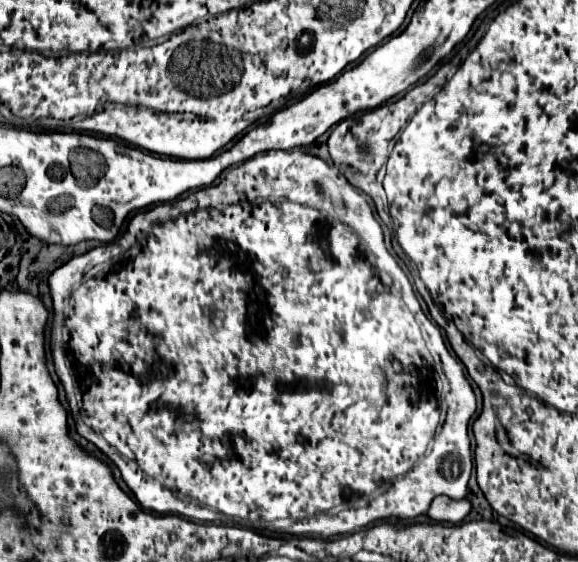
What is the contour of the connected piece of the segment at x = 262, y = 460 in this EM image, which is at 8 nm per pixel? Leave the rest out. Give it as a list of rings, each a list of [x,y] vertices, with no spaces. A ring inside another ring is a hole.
[[[333,128],[314,144],[299,147],[303,152],[299,148],[261,152],[247,162],[229,168],[219,184],[197,189],[187,198],[137,212],[113,246],[99,246],[81,256],[73,256],[49,276],[53,300],[51,354],[59,382],[65,388],[75,430],[95,444],[119,468],[121,478],[145,510],[159,514],[181,514],[197,522],[237,524],[255,530],[271,528],[271,534],[279,532],[297,537],[331,538],[352,534],[379,520],[415,518],[427,512],[429,504],[439,494],[445,494],[453,500],[467,496],[467,484],[471,476],[471,442],[467,424],[477,408],[475,394],[465,378],[464,365],[450,355],[441,328],[424,314],[412,284],[401,269],[405,270],[406,266],[393,251],[390,230],[378,217],[370,198],[353,188],[333,164],[327,146]],[[87,270],[91,270],[89,278],[77,290],[73,290],[79,284],[79,276],[83,276]],[[61,326],[71,368],[67,368],[63,356]],[[71,370],[83,392],[81,410],[75,406],[77,388],[71,384]]]

